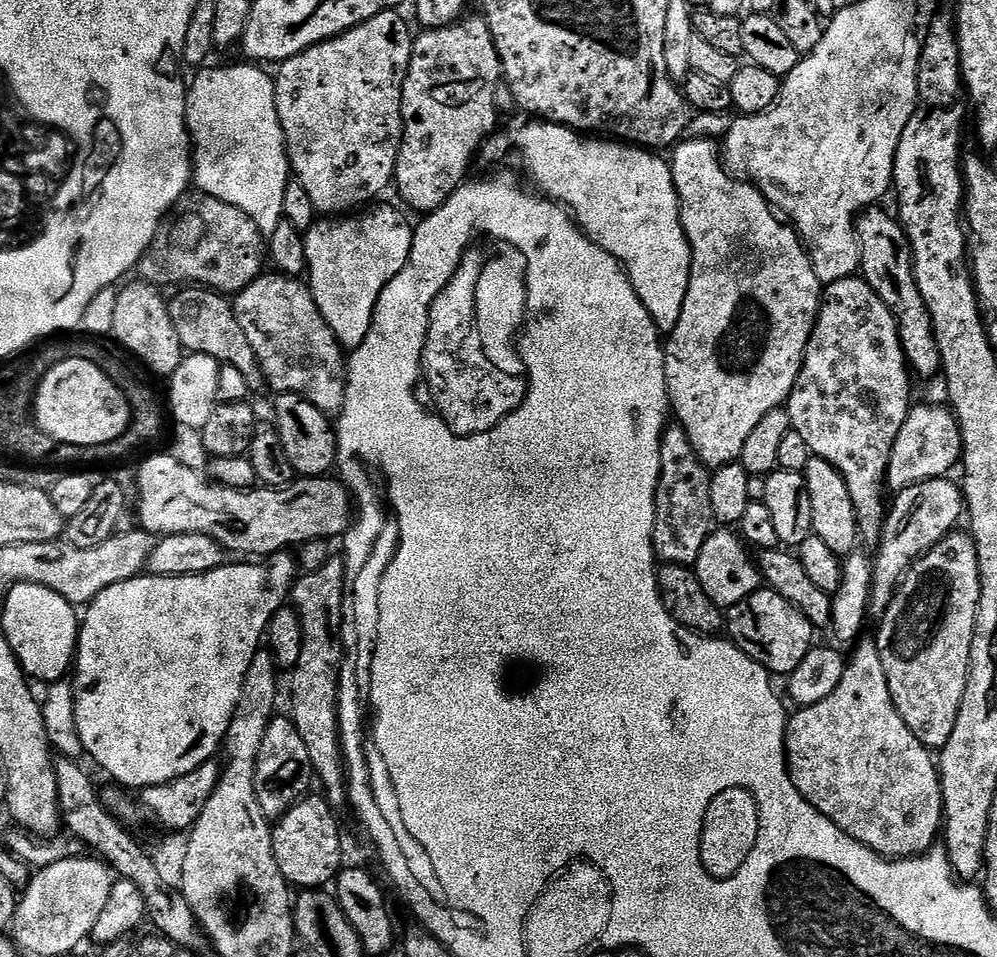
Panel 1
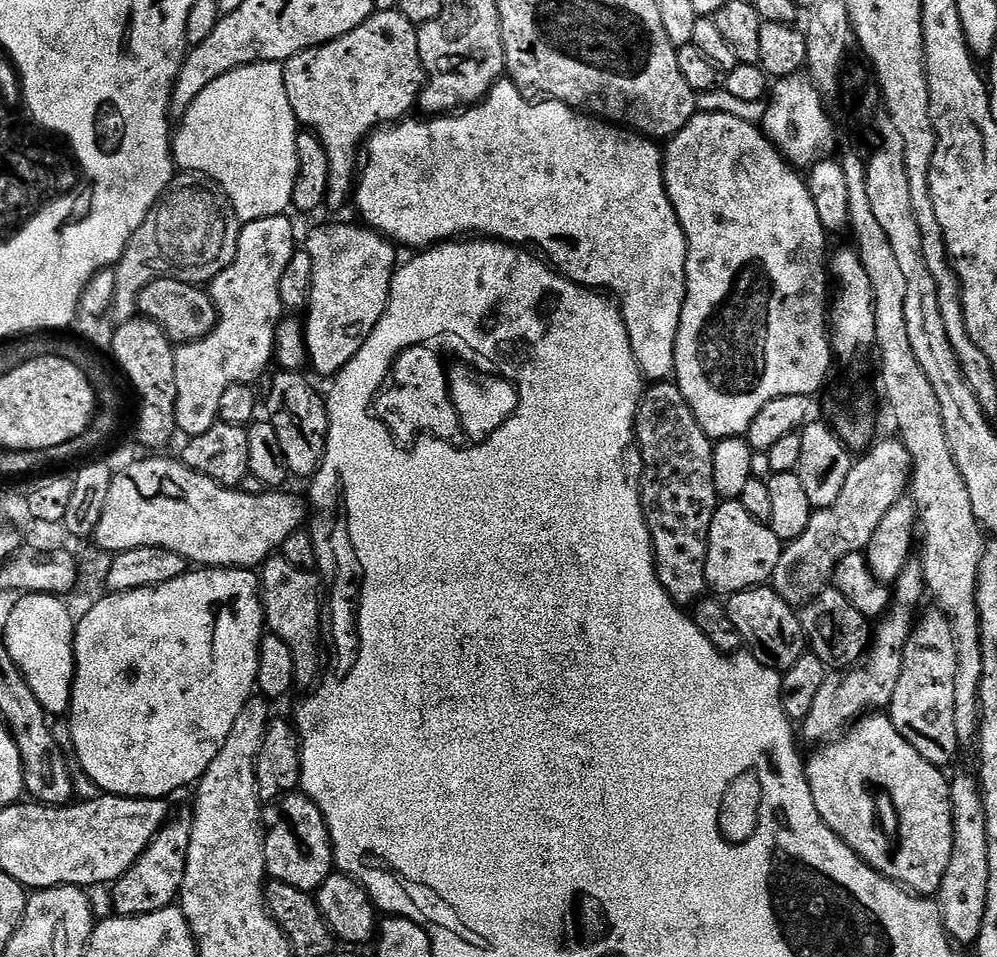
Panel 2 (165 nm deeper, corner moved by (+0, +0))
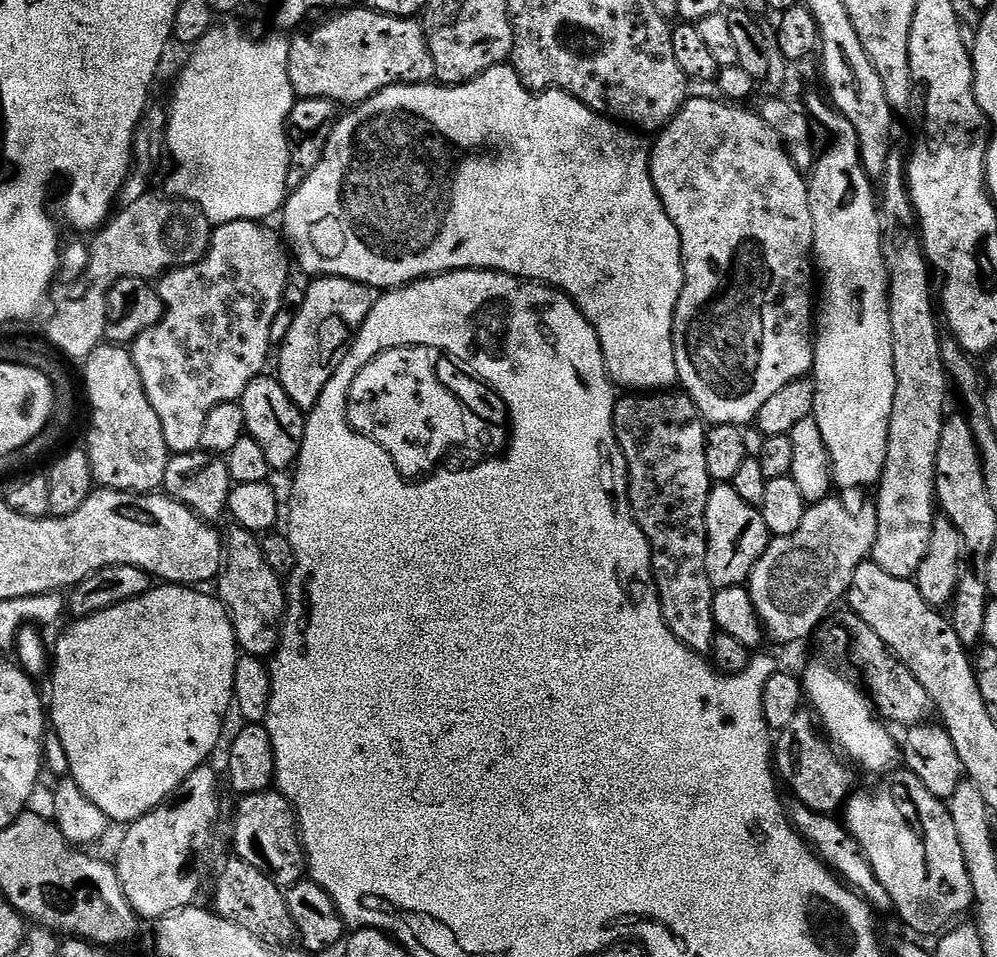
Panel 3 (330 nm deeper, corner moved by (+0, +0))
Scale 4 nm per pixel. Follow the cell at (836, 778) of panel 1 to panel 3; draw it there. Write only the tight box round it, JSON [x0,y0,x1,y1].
[842,770,973,936]

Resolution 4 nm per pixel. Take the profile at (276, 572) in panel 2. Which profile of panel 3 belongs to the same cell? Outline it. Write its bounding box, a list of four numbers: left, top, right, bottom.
[218,526,288,658]

